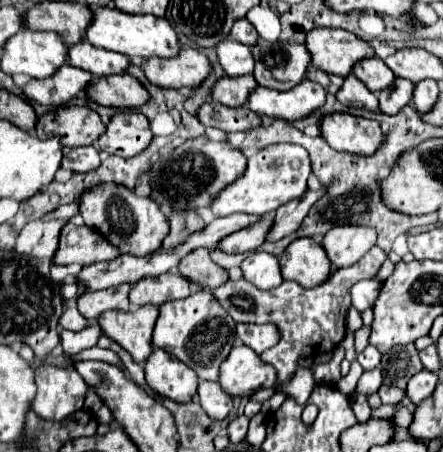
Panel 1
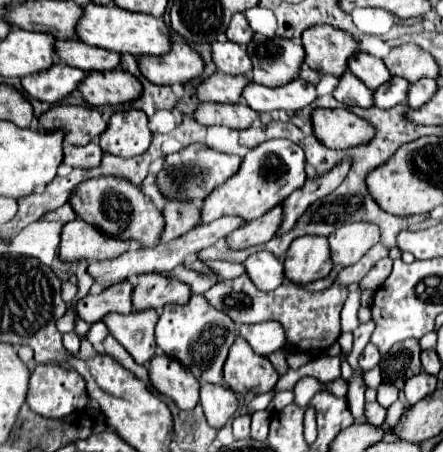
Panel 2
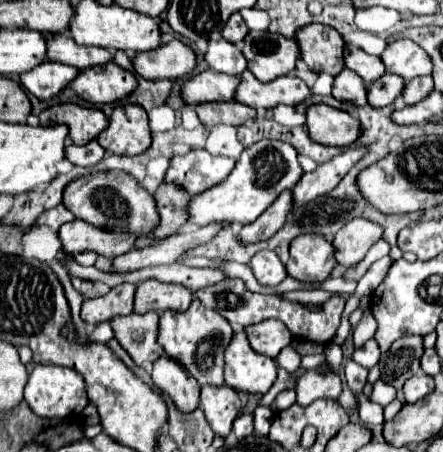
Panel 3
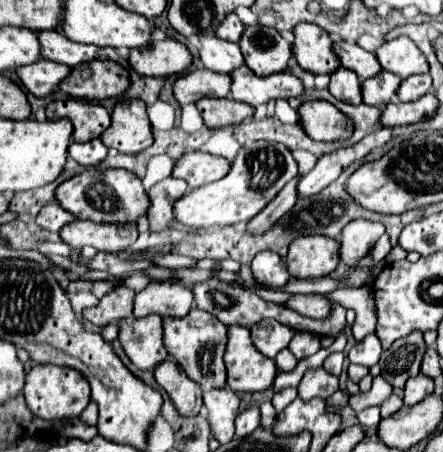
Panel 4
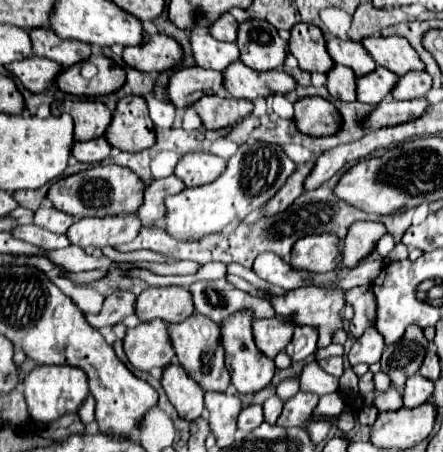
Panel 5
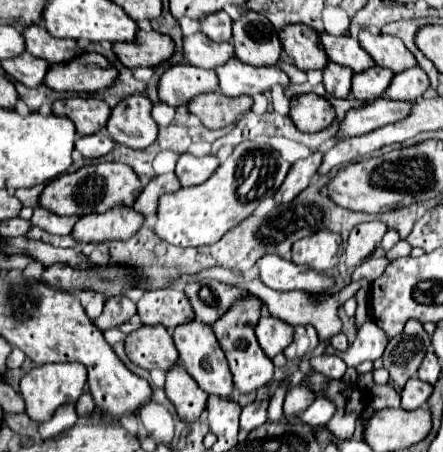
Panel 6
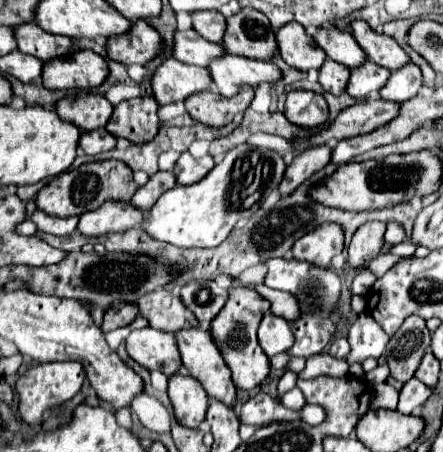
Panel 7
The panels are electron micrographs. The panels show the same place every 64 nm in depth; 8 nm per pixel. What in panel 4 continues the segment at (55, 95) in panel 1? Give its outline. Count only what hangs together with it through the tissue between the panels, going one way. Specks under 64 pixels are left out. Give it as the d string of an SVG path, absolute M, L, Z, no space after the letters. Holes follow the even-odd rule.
M42 58L36 64L18 68L18 78L28 88L28 92L32 92L38 98L44 98L52 94L60 86L60 82L70 76L70 72L72 68L68 68L66 64Z

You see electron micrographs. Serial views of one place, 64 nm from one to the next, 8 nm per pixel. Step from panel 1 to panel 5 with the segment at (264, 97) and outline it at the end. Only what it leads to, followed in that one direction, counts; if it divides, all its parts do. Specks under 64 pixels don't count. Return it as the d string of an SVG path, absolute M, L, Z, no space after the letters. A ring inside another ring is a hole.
M242 62L230 64L224 70L224 88L232 98L244 98L256 102L258 98L268 98L274 94L288 94L296 90L296 80L282 68L272 72L256 72Z

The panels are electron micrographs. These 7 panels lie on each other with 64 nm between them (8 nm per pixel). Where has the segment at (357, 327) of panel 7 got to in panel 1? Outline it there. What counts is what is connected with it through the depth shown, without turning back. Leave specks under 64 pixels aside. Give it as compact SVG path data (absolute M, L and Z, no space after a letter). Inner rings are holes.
M366 346L364 352L358 354L358 362L362 364L364 370L372 370L380 364L380 352L374 346Z

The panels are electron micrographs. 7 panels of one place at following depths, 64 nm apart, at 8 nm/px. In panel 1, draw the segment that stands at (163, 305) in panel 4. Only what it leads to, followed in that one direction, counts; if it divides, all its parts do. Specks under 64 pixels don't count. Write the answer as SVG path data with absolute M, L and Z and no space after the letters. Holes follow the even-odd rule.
M168 272L160 274L158 278L138 280L130 290L130 304L134 308L144 304L160 306L166 300L186 298L188 294L190 294L190 282L176 272Z

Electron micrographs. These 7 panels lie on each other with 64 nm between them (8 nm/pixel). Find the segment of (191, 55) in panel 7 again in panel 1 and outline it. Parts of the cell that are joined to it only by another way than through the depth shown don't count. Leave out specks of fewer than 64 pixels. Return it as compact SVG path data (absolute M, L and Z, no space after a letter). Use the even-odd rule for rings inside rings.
M222 40L218 44L218 58L228 76L244 76L254 72L254 56L250 46L244 46L236 40Z

